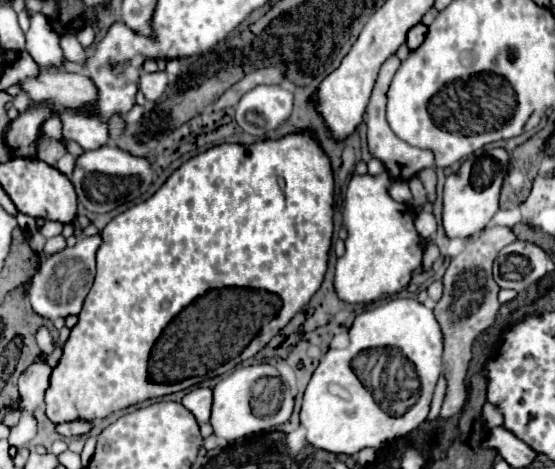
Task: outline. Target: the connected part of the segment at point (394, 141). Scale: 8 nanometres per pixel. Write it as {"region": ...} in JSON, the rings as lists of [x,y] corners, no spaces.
{"region":[[[390,56],[382,68],[380,68],[380,74],[378,74],[378,80],[376,80],[376,86],[374,86],[374,92],[372,92],[372,98],[370,98],[370,104],[368,104],[368,110],[366,110],[366,126],[368,126],[368,150],[374,158],[378,158],[384,168],[388,170],[388,174],[396,180],[400,178],[402,182],[408,182],[412,180],[420,170],[424,168],[430,168],[434,166],[434,156],[432,156],[432,150],[422,150],[422,148],[414,148],[406,142],[402,142],[394,132],[392,128],[388,126],[388,120],[386,120],[386,92],[390,88],[390,82],[392,82],[392,76],[396,74],[396,70],[400,68],[400,60],[396,56]]]}

